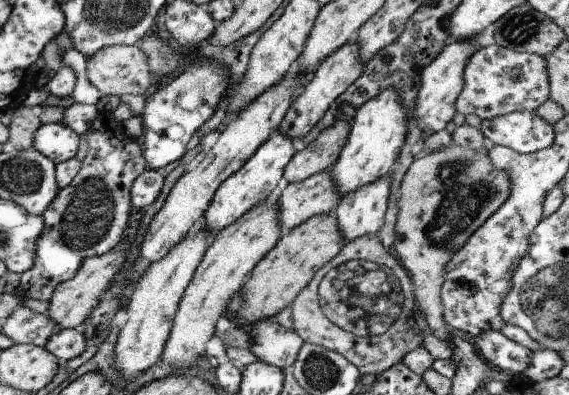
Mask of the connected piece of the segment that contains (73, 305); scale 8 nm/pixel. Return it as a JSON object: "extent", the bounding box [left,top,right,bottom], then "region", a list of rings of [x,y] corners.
{"extent":[45,250,128,329],"region":[[[110,250],[100,256],[84,259],[78,267],[74,277],[63,281],[55,287],[52,297],[48,300],[48,309],[45,315],[57,326],[58,329],[79,327],[90,315],[92,309],[98,305],[98,297],[108,289],[110,283],[114,283],[114,275],[120,268],[127,266],[126,255],[128,251]]]}

